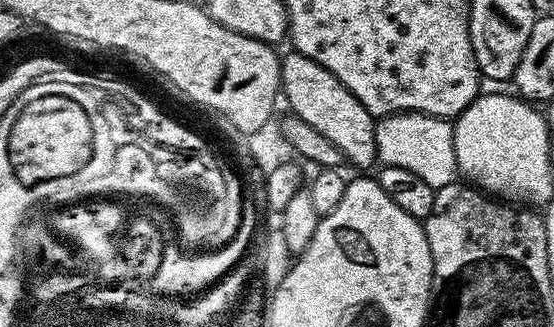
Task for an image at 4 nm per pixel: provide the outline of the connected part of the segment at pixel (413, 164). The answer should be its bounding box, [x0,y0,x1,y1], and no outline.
[376,111,458,189]

